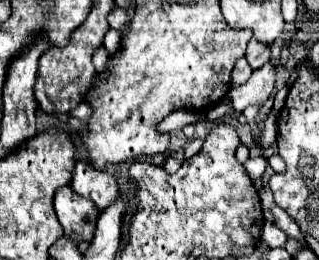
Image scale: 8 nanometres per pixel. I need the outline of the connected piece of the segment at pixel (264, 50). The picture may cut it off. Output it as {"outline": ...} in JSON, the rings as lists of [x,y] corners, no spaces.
{"outline":[[[255,38],[247,44],[247,54],[245,54],[249,66],[253,70],[259,70],[265,62],[269,62],[271,58],[271,46],[269,44],[263,44],[263,42],[257,42]]]}

